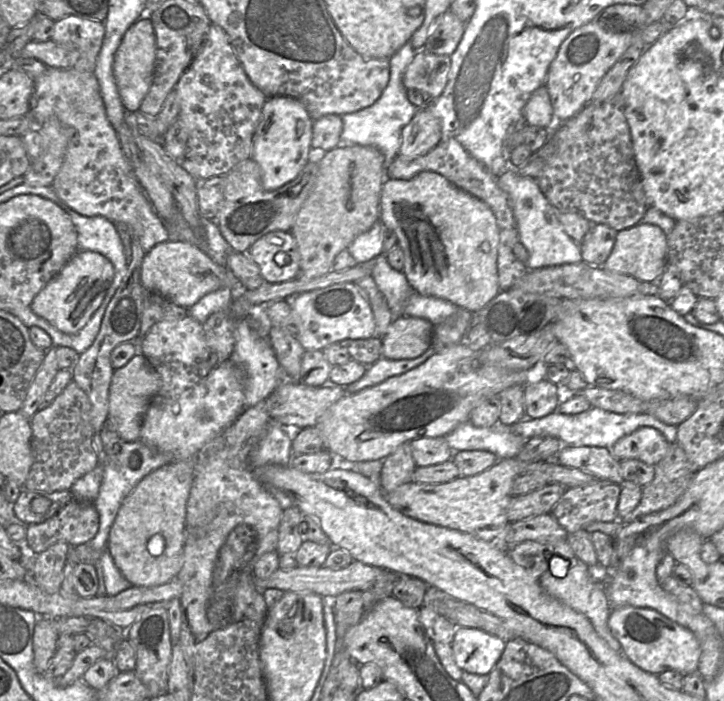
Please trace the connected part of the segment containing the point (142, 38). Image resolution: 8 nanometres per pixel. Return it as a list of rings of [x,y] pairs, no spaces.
[[[150,11],[146,12],[126,31],[114,56],[113,74],[123,106],[127,112],[139,110],[153,80],[156,37],[149,17]]]

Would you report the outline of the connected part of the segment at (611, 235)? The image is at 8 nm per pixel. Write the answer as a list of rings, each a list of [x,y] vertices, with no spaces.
[[[593,224],[580,244],[582,261],[603,266],[615,244],[617,231],[605,224]]]

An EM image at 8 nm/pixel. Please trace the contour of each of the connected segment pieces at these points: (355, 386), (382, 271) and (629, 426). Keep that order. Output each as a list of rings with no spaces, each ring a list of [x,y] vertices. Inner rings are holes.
[[[433,346],[419,357],[412,359],[388,359],[381,357],[378,361],[368,366],[366,373],[354,383],[347,385],[347,393],[357,393],[365,388],[379,384],[390,377],[401,375],[424,363],[435,353]]]
[[[381,254],[374,259],[372,277],[384,295],[394,317],[404,316],[404,308],[414,292],[405,274],[395,270]]]
[[[598,407],[579,414],[567,415],[558,410],[538,419],[524,418],[510,426],[511,430],[526,441],[538,436],[550,436],[558,439],[565,446],[572,447],[603,447],[611,449],[622,437],[631,434],[641,427],[652,427],[658,430],[671,445],[676,442],[677,426],[665,424],[650,414],[617,414]]]

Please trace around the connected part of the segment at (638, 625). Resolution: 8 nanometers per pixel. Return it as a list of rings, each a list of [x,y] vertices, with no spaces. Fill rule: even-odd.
[[[621,606],[612,608],[608,626],[619,641],[622,653],[645,672],[659,675],[665,671],[677,671],[684,676],[698,671],[701,647],[689,629],[649,608]]]

